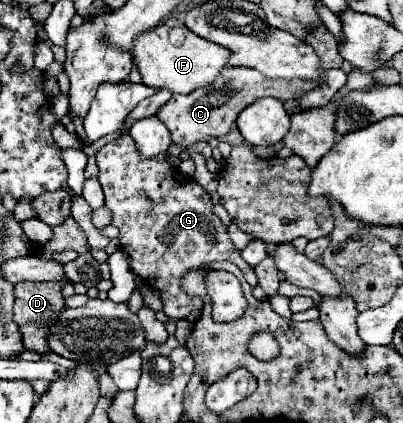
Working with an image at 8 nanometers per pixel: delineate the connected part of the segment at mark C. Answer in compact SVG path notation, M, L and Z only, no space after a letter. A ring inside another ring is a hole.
M225 67L211 85L195 89L189 95L173 95L163 109L159 109L159 119L167 125L171 131L173 143L181 147L191 147L199 141L209 141L211 137L225 137L235 123L237 115L255 103L257 99L263 97L273 97L279 101L291 101L299 99L307 91L315 89L315 81L305 81L305 79L271 79L259 73L257 69L251 67Z

